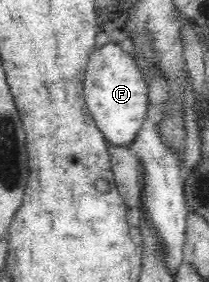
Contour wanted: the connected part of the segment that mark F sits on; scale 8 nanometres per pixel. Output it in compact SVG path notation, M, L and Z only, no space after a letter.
M106 43L90 55L83 88L88 110L106 141L129 146L142 129L149 107L149 89L132 55L116 43Z

